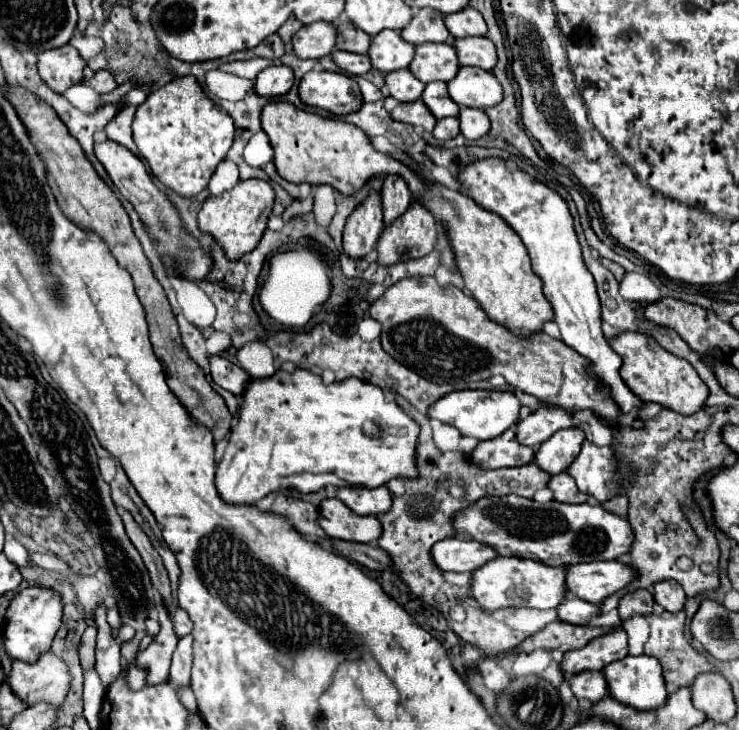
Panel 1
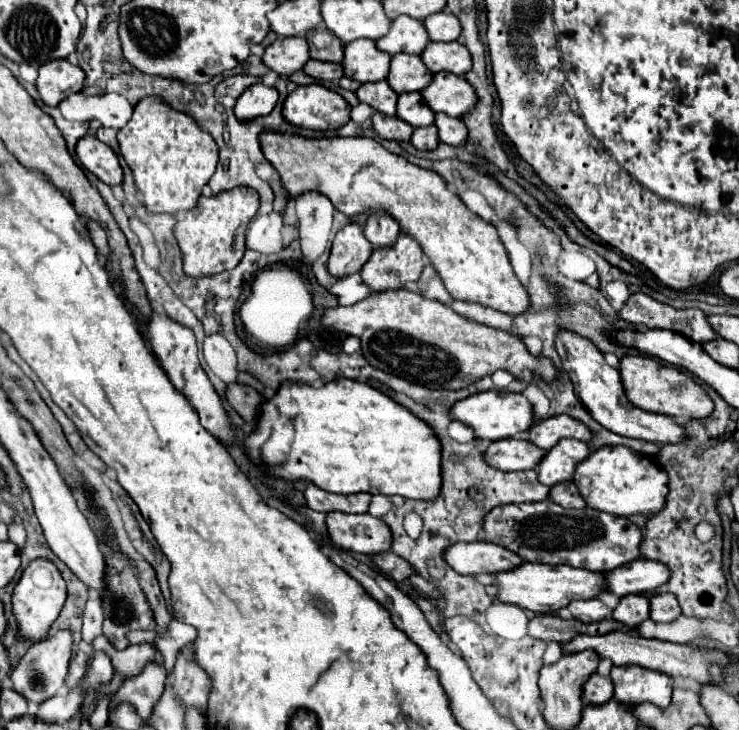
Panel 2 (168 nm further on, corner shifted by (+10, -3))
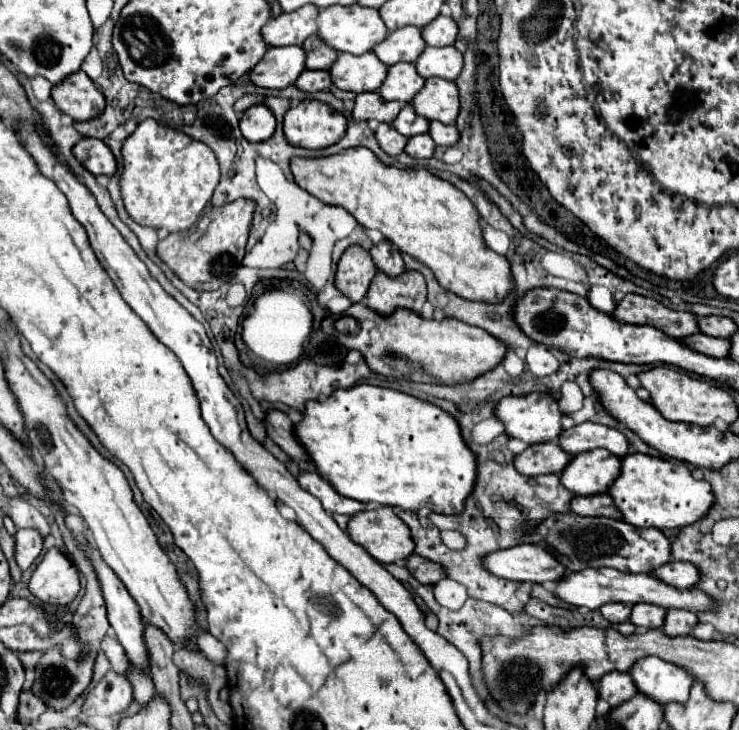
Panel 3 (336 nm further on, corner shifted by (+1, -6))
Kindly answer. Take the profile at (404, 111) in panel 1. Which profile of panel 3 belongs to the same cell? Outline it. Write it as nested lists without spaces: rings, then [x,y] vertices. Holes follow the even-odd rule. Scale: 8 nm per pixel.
[[[380,123],[378,129],[374,131],[374,137],[376,137],[380,149],[394,157],[402,153],[402,149],[406,147],[406,141],[408,141],[404,135],[398,135],[398,131],[394,131],[394,127],[388,123]]]

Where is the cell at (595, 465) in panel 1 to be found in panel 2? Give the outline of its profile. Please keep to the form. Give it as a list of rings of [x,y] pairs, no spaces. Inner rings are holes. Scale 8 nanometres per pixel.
[[[601,446],[581,460],[575,468],[573,482],[589,508],[609,512],[615,516],[653,514],[659,512],[667,496],[667,476],[655,460],[645,458],[625,446]]]

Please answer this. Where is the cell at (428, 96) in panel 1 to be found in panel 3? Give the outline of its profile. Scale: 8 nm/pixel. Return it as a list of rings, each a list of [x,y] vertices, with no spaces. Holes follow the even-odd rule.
[[[406,105],[398,117],[394,119],[392,123],[396,127],[396,131],[404,137],[414,137],[414,135],[420,135],[420,133],[426,133],[428,131],[428,123],[426,119],[418,119],[418,115],[414,115],[414,111],[410,111],[410,105]]]

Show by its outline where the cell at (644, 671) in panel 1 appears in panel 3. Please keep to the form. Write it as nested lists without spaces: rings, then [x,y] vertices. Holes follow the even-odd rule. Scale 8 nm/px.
[[[654,655],[640,659],[630,669],[630,675],[640,693],[652,697],[662,705],[672,701],[686,703],[694,683],[694,675],[690,675],[690,671]]]

